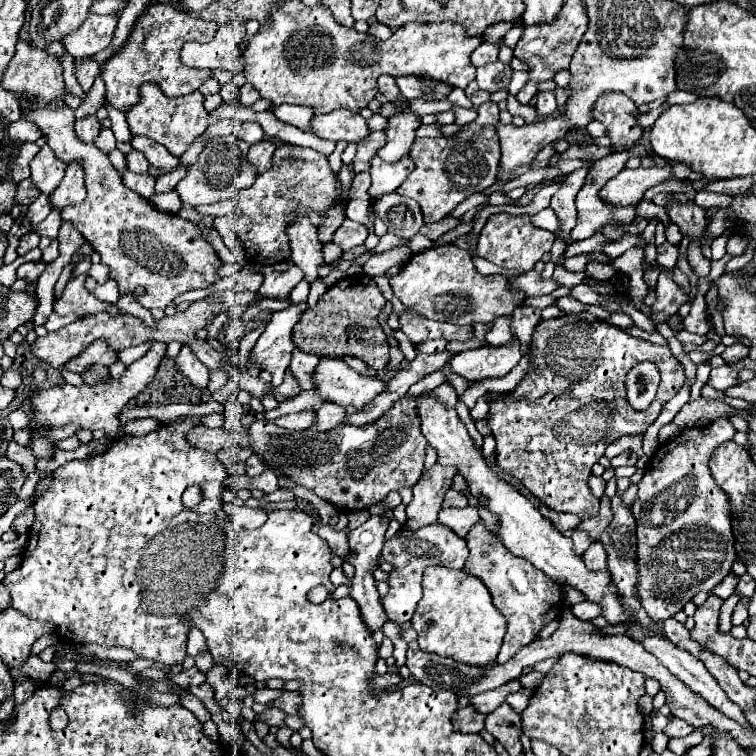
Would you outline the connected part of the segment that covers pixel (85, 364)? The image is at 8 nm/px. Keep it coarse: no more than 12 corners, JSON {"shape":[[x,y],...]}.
{"shape":[[104,341],[92,343],[82,355],[64,365],[82,373],[94,363],[112,365],[116,351]]}

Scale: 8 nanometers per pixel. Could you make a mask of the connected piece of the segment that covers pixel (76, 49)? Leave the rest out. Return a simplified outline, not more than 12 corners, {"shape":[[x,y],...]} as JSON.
{"shape":[[90,15],[60,43],[76,59],[110,45],[118,19]]}

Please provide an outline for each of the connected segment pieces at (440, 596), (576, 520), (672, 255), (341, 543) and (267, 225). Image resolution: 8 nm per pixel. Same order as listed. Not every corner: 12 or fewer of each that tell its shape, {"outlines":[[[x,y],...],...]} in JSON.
{"outlines":[[[428,567],[412,617],[422,651],[478,667],[506,619],[480,579]],[[546,505],[538,507],[558,531],[576,529],[580,517],[572,513],[556,513]],[[666,241],[657,247],[657,261],[673,269],[678,260],[677,246]],[[314,524],[331,551],[344,560],[350,554],[346,532]],[[278,145],[234,197],[246,261],[290,259],[284,227],[340,197],[326,155]]]}

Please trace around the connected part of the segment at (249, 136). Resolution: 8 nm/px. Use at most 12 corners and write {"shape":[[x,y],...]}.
{"shape":[[244,121],[237,137],[249,145],[264,139],[254,121]]}

